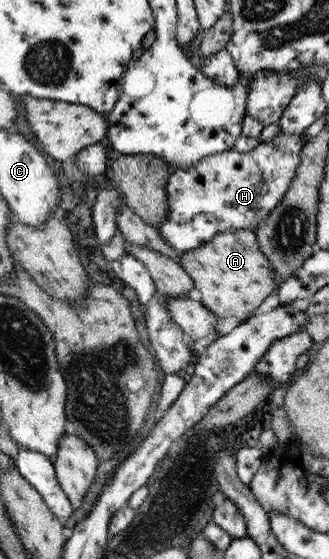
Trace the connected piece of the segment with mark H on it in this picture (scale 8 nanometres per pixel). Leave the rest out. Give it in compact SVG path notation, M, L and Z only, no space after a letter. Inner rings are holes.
M305 131L299 133L279 132L273 139L257 144L256 148L245 153L241 151L225 150L205 158L190 166L173 169L167 183L167 219L157 225L161 238L178 253L195 250L207 243L223 231L239 231L251 229L256 231L257 225L271 213L279 199L288 193L291 179L295 177L298 165L301 163L301 149L306 144L303 142Z

